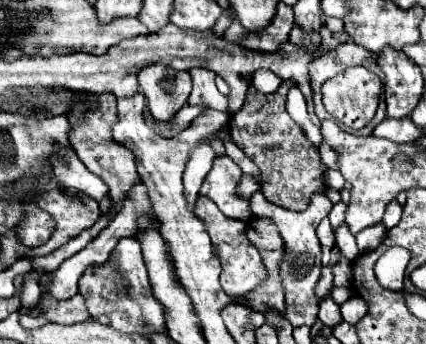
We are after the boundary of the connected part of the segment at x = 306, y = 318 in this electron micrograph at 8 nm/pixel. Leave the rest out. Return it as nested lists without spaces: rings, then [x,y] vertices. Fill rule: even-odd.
[[[258,189],[250,197],[250,209],[254,217],[272,219],[278,225],[282,239],[286,243],[286,259],[282,259],[282,279],[286,287],[286,319],[292,323],[292,327],[300,327],[300,325],[312,327],[318,315],[318,305],[320,305],[320,299],[316,297],[314,289],[316,289],[316,283],[320,279],[320,269],[322,269],[320,267],[320,241],[316,237],[316,227],[330,213],[332,201],[326,197],[326,193],[314,193],[308,209],[302,213],[294,213],[278,205],[272,205],[270,201],[266,201],[262,189]]]

